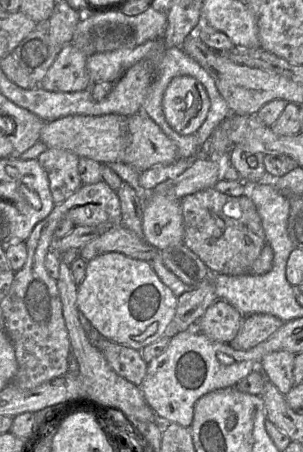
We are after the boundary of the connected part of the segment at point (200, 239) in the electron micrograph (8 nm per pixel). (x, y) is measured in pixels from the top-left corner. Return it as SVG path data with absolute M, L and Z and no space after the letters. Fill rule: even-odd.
M211 187L179 201L184 226L183 243L205 263L210 273L249 274L267 244L261 218L249 195L229 196Z

